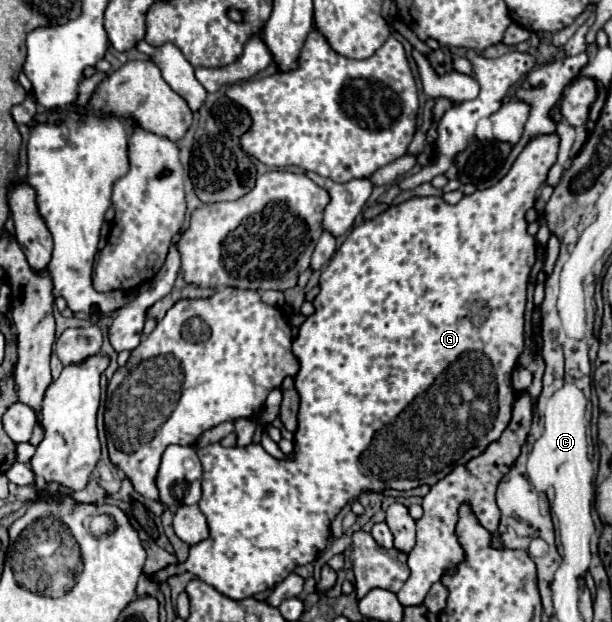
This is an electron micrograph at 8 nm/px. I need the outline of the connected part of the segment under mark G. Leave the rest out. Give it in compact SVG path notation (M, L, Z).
M538 136L534 138L518 156L510 172L492 188L476 190L470 196L464 196L458 204L450 206L442 198L410 198L398 206L390 206L386 212L378 214L372 220L366 220L348 234L344 244L332 256L328 268L320 276L320 294L314 300L316 312L306 318L300 326L298 338L292 344L294 356L300 360L300 372L296 374L296 390L302 398L298 410L298 430L294 434L294 458L276 460L270 456L260 443L248 446L232 446L224 448L222 444L210 444L206 448L198 448L198 458L204 466L202 480L202 498L198 502L202 514L206 516L210 536L194 546L190 546L190 556L182 564L168 566L168 574L190 572L198 576L202 582L216 588L222 596L230 600L244 600L258 592L270 590L280 584L296 566L310 564L318 558L318 554L330 542L330 524L340 512L340 508L350 500L358 498L358 494L368 488L372 492L380 490L412 490L420 484L434 486L440 482L450 470L468 460L480 456L488 444L500 438L502 430L510 422L512 414L512 368L516 368L520 354L524 350L524 308L526 308L526 288L530 280L532 264L536 262L536 238L526 232L526 212L536 202L538 188L546 182L548 170L554 166L558 156L558 136Z

